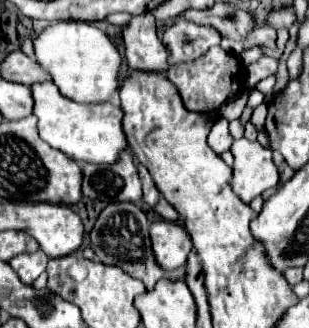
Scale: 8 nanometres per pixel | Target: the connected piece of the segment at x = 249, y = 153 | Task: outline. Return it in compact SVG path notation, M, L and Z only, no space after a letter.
M241 137L231 145L231 153L235 163L229 185L243 203L251 203L253 197L259 197L263 191L277 185L279 175L269 149Z

